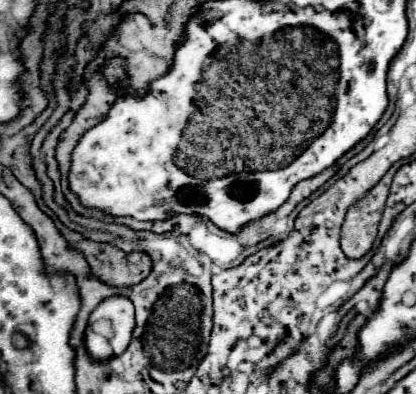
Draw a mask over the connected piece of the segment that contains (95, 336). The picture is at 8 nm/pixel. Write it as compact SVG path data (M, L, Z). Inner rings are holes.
M107 297L89 317L87 351L93 359L105 361L121 355L135 329L135 309L127 297Z

